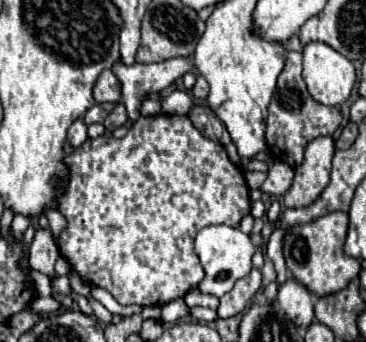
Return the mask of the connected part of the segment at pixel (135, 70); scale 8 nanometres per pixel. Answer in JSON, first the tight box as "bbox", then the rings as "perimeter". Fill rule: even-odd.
{"bbox":[111,58,193,122],"perimeter":[[[171,58],[165,62],[157,64],[123,64],[117,60],[111,68],[121,82],[121,102],[127,108],[127,116],[131,122],[139,120],[139,110],[141,102],[149,96],[155,94],[169,84],[173,84],[179,76],[185,72],[193,70],[193,60],[191,58]]]}

